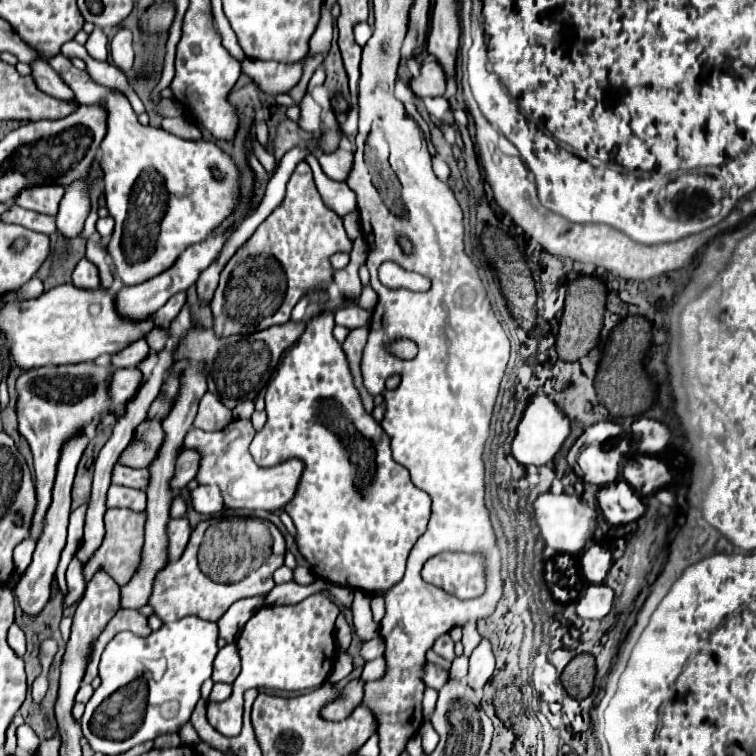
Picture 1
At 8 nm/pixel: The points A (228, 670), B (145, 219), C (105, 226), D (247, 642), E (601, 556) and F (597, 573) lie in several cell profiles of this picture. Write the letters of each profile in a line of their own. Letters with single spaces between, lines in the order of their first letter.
A
B
C
D
E F

